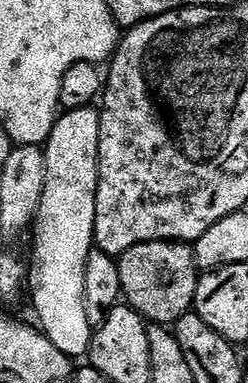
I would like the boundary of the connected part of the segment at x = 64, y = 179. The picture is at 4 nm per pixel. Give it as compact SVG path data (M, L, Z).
M94 108L68 110L59 117L50 133L50 141L45 143L46 183L42 193L42 204L34 217L34 266L32 262L32 282L34 278L34 314L42 318L40 329L64 356L71 360L83 357L90 349L92 327L88 312L82 308L82 272L92 249L92 231L96 224L96 188L98 187L98 116Z

